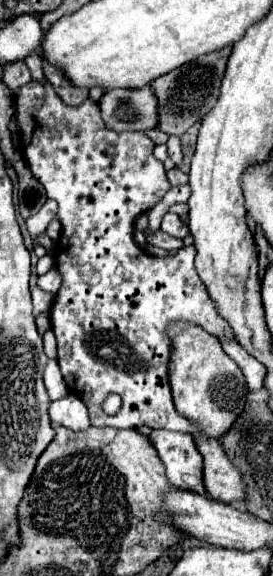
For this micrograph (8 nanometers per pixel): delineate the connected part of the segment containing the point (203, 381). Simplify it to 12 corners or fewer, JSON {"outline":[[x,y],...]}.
{"outline":[[172,324],[172,396],[200,436],[222,438],[248,386],[220,342]]}

